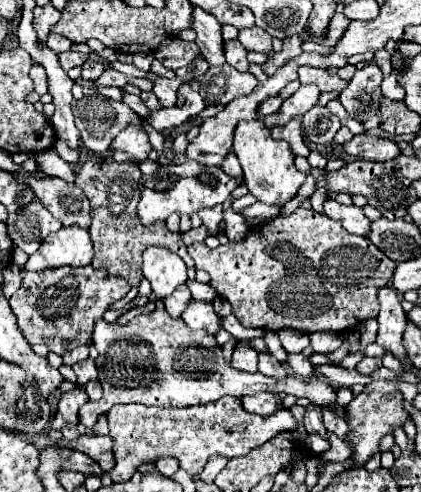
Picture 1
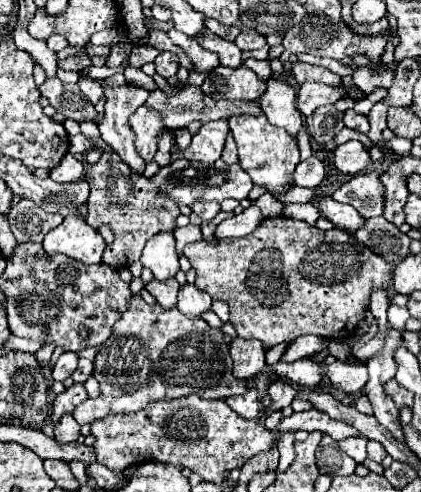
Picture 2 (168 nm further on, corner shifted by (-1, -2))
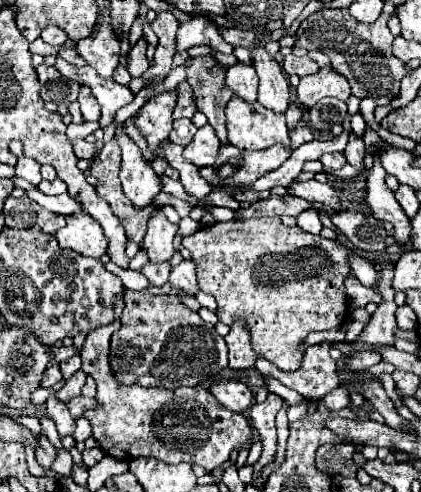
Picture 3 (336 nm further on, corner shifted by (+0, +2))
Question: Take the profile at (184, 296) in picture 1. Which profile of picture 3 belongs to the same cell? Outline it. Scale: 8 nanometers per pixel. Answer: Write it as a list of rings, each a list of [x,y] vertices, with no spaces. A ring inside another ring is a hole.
[[[148,262],[142,268],[142,274],[148,278],[148,282],[152,286],[164,286],[168,282],[168,278],[170,278],[170,264],[168,262],[164,262],[164,264],[150,264]]]

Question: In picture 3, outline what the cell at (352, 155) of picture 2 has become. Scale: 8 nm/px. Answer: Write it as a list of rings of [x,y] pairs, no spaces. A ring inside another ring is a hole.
[[[332,152],[332,154],[324,154],[320,156],[320,162],[326,166],[326,168],[332,168],[332,170],[340,170],[348,164],[346,160],[346,154],[344,152]]]

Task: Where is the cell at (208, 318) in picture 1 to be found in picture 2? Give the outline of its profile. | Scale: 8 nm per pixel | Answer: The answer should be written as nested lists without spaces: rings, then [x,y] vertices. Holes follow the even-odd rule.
[[[183,284],[177,296],[177,308],[185,316],[201,316],[205,310],[211,308],[211,298],[207,292],[201,292],[195,284]]]

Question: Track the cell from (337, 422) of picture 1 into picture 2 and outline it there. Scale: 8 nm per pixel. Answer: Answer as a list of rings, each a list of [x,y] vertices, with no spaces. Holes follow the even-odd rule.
[[[347,438],[347,440],[341,440],[341,442],[337,442],[339,444],[339,448],[347,454],[347,456],[351,456],[357,464],[363,464],[365,462],[365,458],[367,458],[367,450],[365,450],[365,444],[367,444],[367,438]]]

